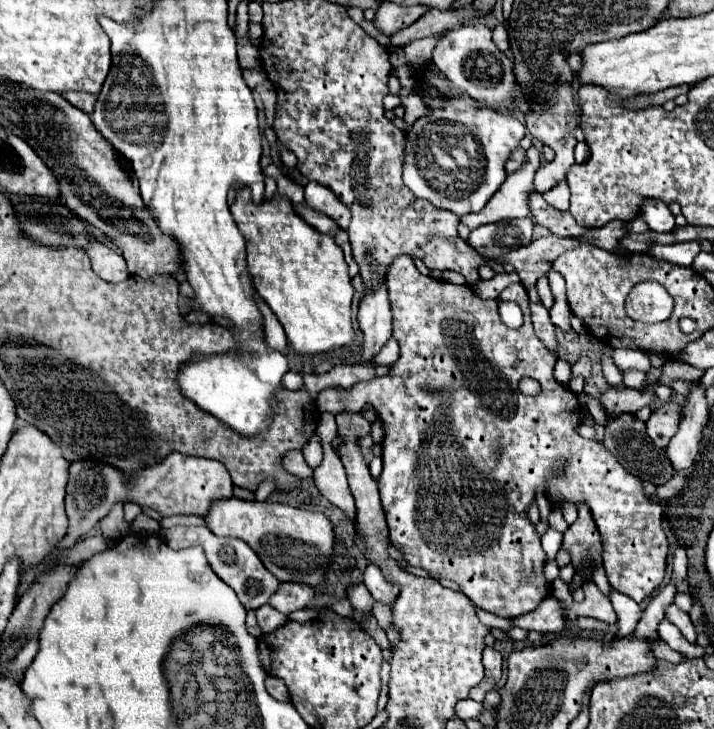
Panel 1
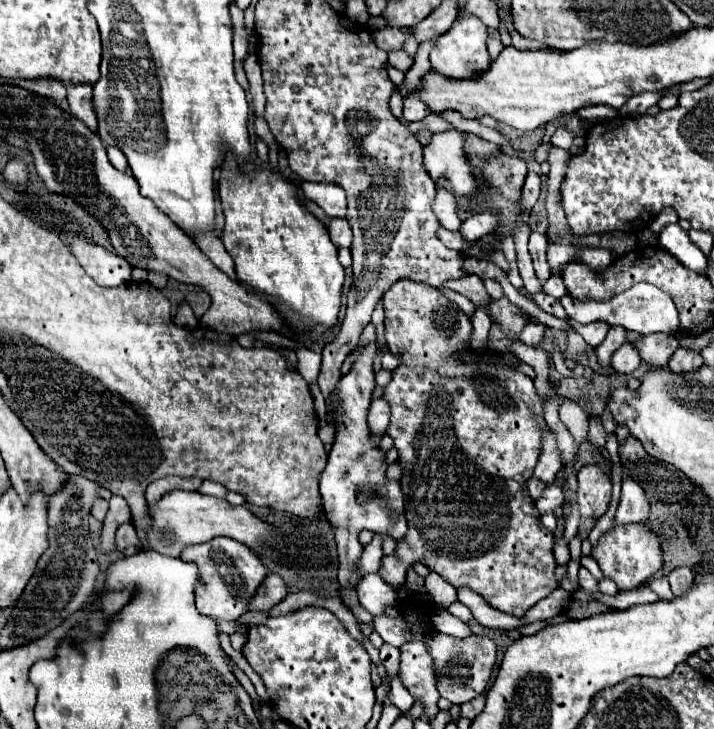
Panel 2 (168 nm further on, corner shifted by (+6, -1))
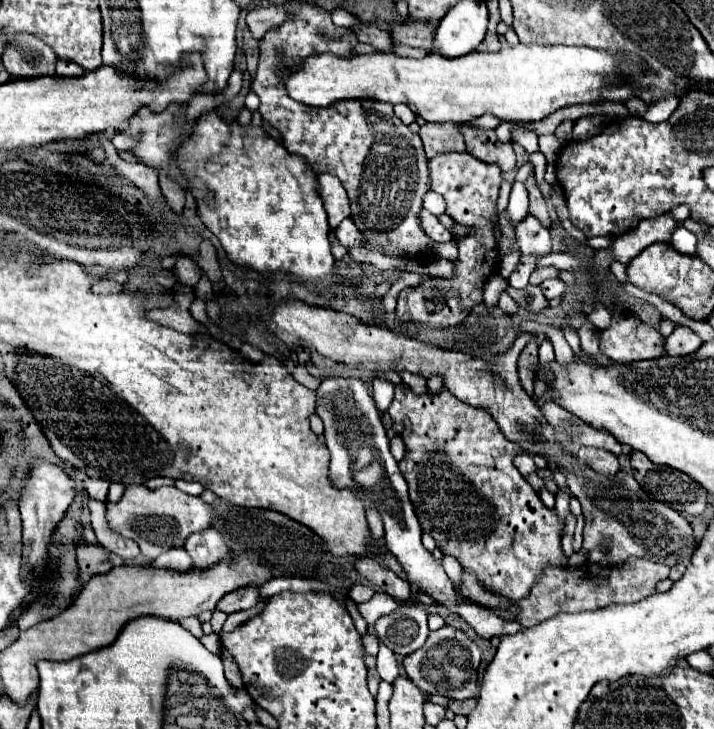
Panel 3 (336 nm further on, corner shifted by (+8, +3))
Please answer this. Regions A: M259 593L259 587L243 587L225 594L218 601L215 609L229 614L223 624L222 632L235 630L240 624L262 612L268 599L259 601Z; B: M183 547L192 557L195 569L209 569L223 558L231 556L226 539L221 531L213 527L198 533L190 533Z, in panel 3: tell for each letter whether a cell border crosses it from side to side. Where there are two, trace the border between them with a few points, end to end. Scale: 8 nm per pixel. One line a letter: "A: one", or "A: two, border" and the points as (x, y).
A: two, border (259, 602), (247, 609), (233, 611), (229, 615)
B: one

